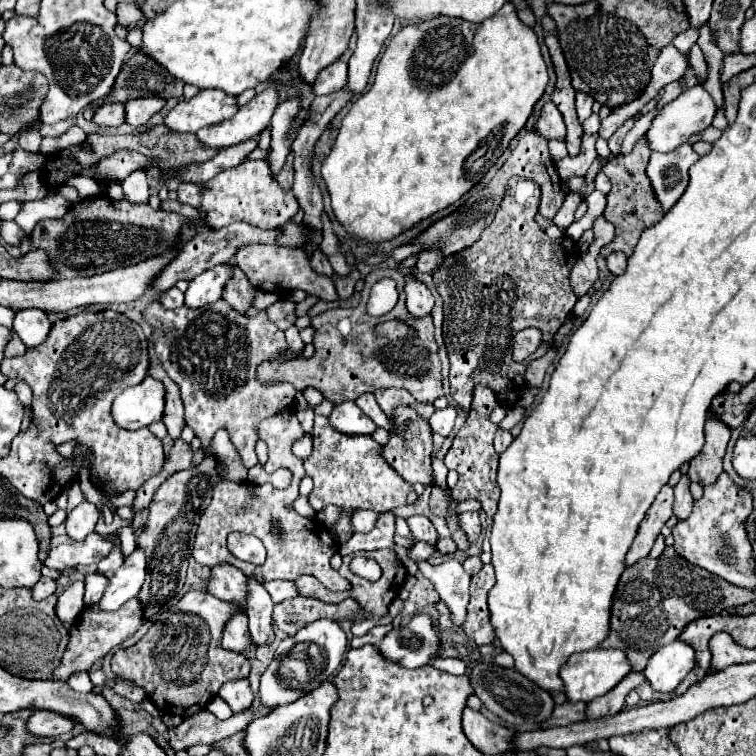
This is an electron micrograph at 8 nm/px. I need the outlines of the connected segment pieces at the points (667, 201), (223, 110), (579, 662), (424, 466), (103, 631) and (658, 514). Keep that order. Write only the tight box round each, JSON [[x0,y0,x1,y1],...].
[[647,142,699,212],[165,90,239,132],[561,648,633,702],[381,404,433,484],[53,598,143,680],[627,484,675,566]]

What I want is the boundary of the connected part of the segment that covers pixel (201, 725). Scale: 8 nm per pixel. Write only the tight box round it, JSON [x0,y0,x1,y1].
[167,708,251,752]

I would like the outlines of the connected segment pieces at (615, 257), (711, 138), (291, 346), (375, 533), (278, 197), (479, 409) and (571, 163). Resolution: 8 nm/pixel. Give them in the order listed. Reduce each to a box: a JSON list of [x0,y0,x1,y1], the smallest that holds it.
[[607,252,627,276],[689,126,721,144],[287,326,305,354],[339,512,395,556],[179,160,299,230],[445,386,499,518],[555,134,597,180]]

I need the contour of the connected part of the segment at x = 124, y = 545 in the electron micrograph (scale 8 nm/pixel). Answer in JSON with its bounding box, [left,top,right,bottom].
[117,526,135,556]

